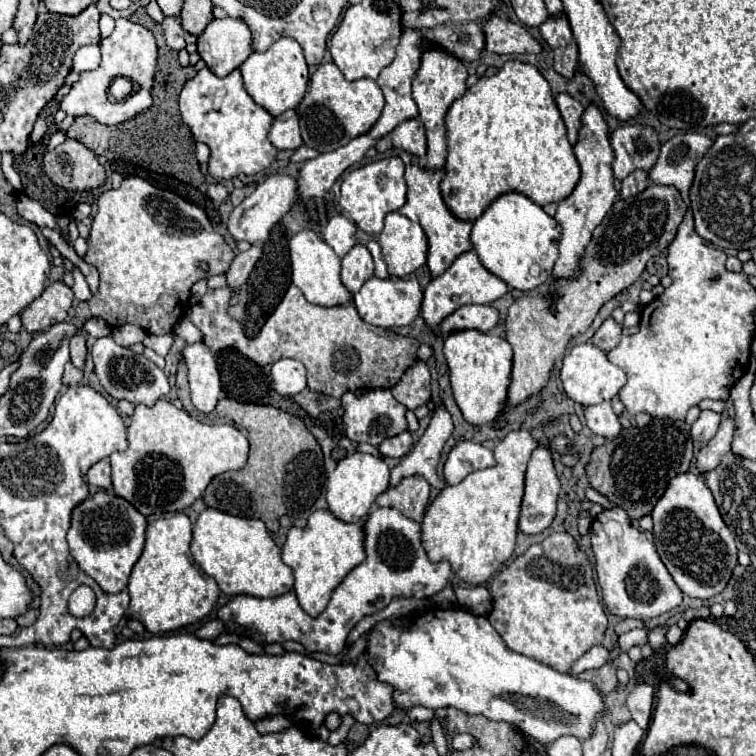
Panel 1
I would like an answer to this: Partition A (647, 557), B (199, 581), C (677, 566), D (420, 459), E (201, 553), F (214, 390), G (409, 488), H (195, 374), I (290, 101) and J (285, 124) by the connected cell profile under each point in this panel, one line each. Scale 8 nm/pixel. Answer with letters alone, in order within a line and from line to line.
A
B
C
D
E
F H
G
I
J

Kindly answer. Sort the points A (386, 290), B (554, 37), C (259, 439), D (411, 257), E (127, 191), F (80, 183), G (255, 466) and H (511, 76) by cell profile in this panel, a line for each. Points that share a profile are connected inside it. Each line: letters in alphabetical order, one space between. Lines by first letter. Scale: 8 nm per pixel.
A
B
C G
D
E
F
H

